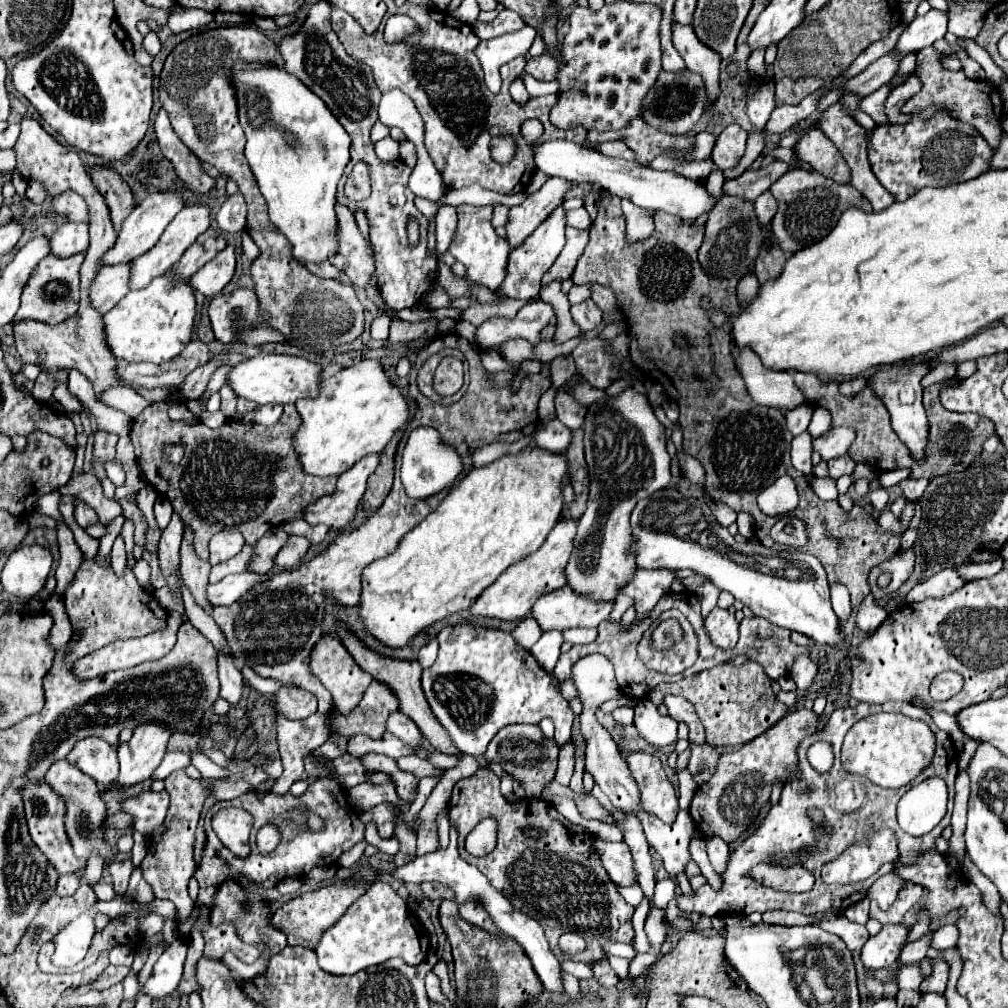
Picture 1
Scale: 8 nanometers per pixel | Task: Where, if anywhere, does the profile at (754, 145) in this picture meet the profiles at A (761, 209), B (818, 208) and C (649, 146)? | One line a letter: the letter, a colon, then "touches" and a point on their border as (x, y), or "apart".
A: apart
B: apart
C: apart

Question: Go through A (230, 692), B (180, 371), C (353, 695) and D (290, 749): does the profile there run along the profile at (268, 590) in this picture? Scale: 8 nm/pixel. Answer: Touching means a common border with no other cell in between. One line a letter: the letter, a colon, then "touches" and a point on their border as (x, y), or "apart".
A: touches (234, 656)
B: apart
C: touches (317, 676)
D: touches (324, 713)

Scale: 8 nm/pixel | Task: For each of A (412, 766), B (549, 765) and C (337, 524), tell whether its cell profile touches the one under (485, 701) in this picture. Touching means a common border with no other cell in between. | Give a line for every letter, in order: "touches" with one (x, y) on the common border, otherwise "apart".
A: apart
B: touches (499, 730)
C: apart

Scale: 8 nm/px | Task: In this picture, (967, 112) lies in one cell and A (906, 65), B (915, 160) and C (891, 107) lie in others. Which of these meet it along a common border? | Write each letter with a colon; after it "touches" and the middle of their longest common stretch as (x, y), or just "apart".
A: touches (916, 63)
B: touches (958, 120)
C: touches (912, 95)

